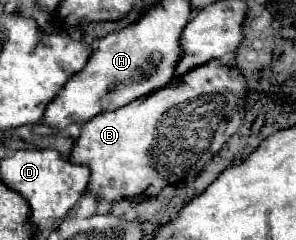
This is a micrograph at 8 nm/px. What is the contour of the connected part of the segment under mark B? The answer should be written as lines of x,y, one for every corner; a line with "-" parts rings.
210,61
178,77
160,91
140,97
116,111
100,113
84,123
80,129
80,137
74,141
74,147
70,151
70,163
80,163
90,169
86,193
94,195
98,201
114,203
116,199
134,199
138,195
144,195
154,185
154,181
156,195
160,195
164,187
176,187
184,183
188,179
188,173
190,177
196,177
202,167
220,151
228,137
238,131
238,125
242,121
242,91
244,79
236,67

